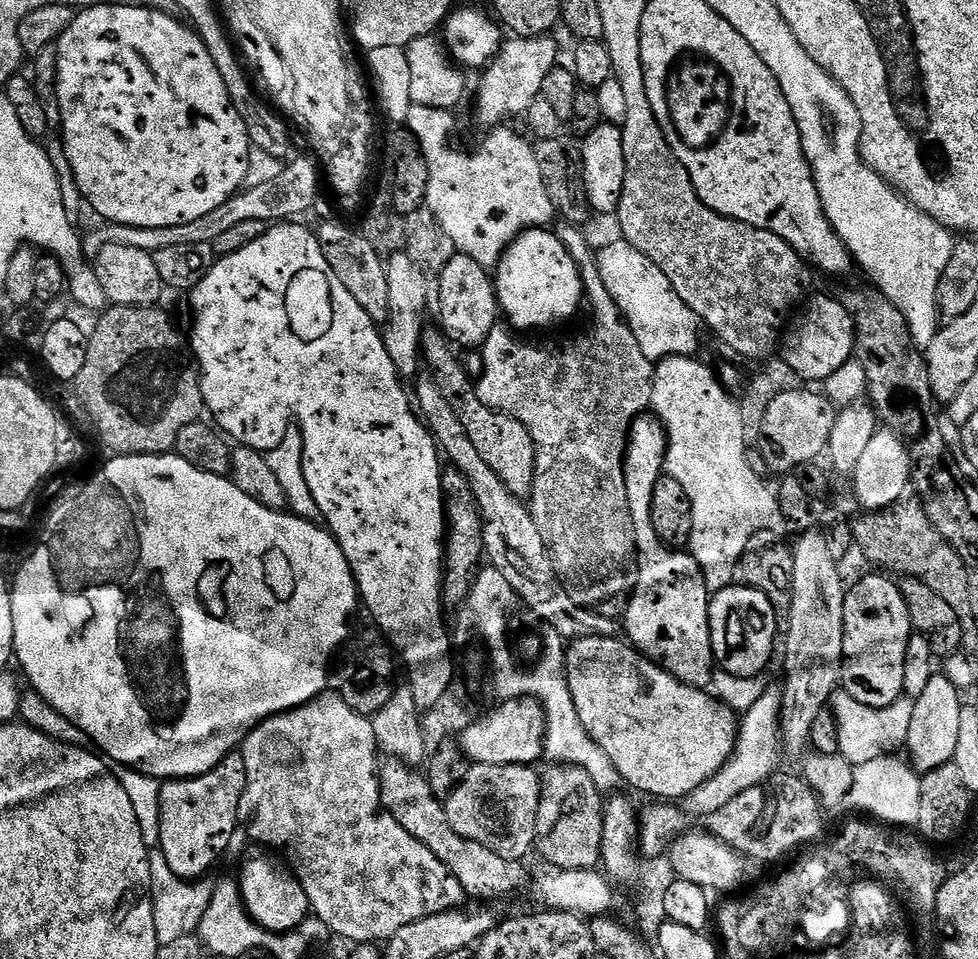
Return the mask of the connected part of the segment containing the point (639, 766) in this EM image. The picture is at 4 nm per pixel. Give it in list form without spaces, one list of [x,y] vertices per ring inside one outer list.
[[[611,635],[582,637],[566,648],[568,689],[578,710],[582,726],[598,746],[614,762],[621,781],[637,788],[660,802],[680,802],[698,786],[705,784],[732,757],[736,749],[737,713],[719,704],[703,688],[691,688],[671,676],[665,668],[640,655],[623,639],[611,640]]]

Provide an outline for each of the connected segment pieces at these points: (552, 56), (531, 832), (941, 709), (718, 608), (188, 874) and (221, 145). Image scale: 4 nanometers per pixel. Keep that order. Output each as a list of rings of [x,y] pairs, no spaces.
[[[542,36],[508,38],[501,43],[500,53],[483,69],[480,89],[476,92],[476,116],[487,126],[500,126],[511,116],[523,117],[540,96],[544,76],[557,67],[557,41]]]
[[[473,763],[471,767],[469,767],[467,778],[464,779],[455,791],[451,793],[445,803],[445,812],[447,812],[448,816],[451,818],[457,833],[461,834],[464,838],[468,838],[470,841],[483,844],[487,849],[494,850],[498,854],[502,854],[502,858],[523,861],[525,859],[524,855],[526,855],[530,850],[532,852],[534,845],[537,843],[535,819],[538,818],[542,776],[540,772],[536,773],[534,769],[536,768],[526,764],[492,765]]]
[[[933,674],[922,696],[914,700],[914,718],[910,718],[910,734],[908,735],[906,753],[908,752],[907,759],[910,761],[911,767],[917,773],[925,774],[943,766],[943,764],[953,763],[958,743],[959,712],[962,705],[960,696],[962,696],[961,689],[956,688],[944,674]]]
[[[724,586],[719,589],[720,592],[711,597],[708,602],[708,625],[710,626],[710,638],[712,639],[712,654],[717,665],[720,664],[725,668],[726,671],[729,672],[732,676],[752,676],[748,678],[756,678],[756,675],[759,674],[760,671],[763,670],[764,667],[767,666],[768,663],[772,660],[772,647],[777,647],[778,644],[778,632],[776,636],[776,623],[778,623],[778,617],[776,611],[774,610],[774,606],[770,602],[770,598],[766,598],[766,594],[762,594],[758,590],[754,590],[753,588],[749,588],[747,586]]]
[[[237,750],[224,759],[211,772],[200,776],[190,776],[183,780],[170,780],[160,787],[160,852],[167,871],[173,872],[181,880],[199,881],[223,857],[230,841],[230,834],[241,823],[240,799],[246,790],[246,762],[243,751]]]
[[[101,2],[93,8],[77,11],[70,26],[54,45],[56,100],[60,103],[60,120],[64,123],[64,156],[72,167],[77,190],[84,195],[85,202],[101,216],[101,221],[109,224],[165,228],[198,222],[198,218],[206,218],[210,210],[218,210],[218,206],[222,206],[244,188],[250,151],[246,122],[242,122],[226,90],[226,82],[222,82],[222,74],[218,74],[218,66],[214,66],[214,58],[210,58],[210,50],[206,50],[204,43],[187,23],[179,24],[174,17],[167,12],[158,12],[155,8],[114,6],[110,2]]]

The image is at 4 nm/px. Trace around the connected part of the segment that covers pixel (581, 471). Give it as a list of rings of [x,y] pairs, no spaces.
[[[564,226],[558,235],[580,267],[584,298],[587,307],[592,307],[593,328],[557,344],[527,344],[524,341],[527,339],[517,338],[511,327],[492,328],[478,352],[484,369],[474,387],[482,403],[526,426],[536,447],[536,473],[528,498],[534,525],[566,593],[578,607],[599,614],[606,600],[620,594],[626,586],[634,588],[638,575],[638,532],[634,530],[636,518],[626,494],[624,450],[632,423],[649,411],[654,364],[642,354],[634,330],[630,330],[624,313],[615,304],[610,290],[606,290],[606,282],[602,282],[602,274],[598,274],[594,248],[580,232],[583,231],[579,227]]]

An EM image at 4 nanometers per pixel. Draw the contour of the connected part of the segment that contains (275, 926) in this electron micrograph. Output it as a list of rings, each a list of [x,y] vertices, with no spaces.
[[[249,855],[238,868],[239,890],[245,910],[266,931],[291,932],[310,915],[306,890],[279,859],[276,861],[268,856],[251,856]]]

